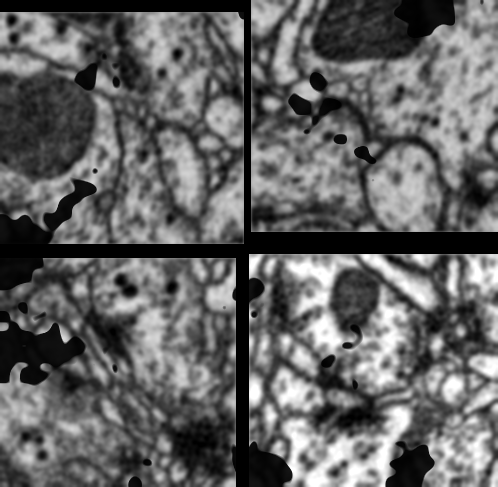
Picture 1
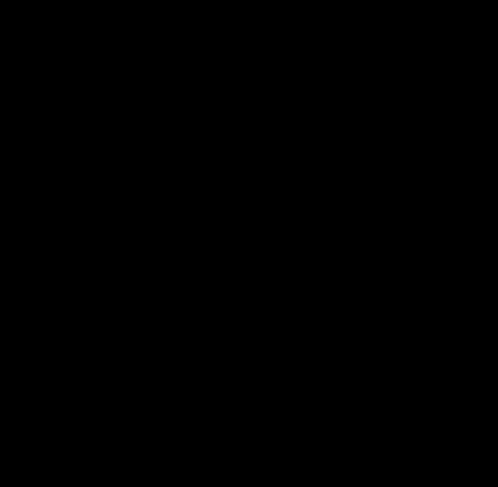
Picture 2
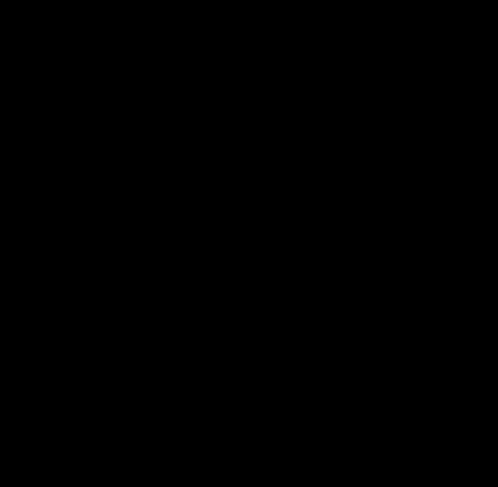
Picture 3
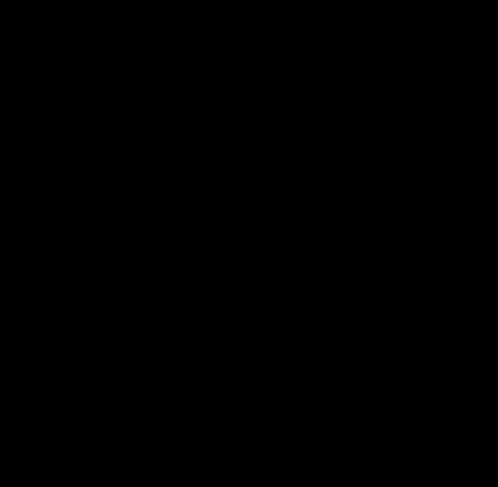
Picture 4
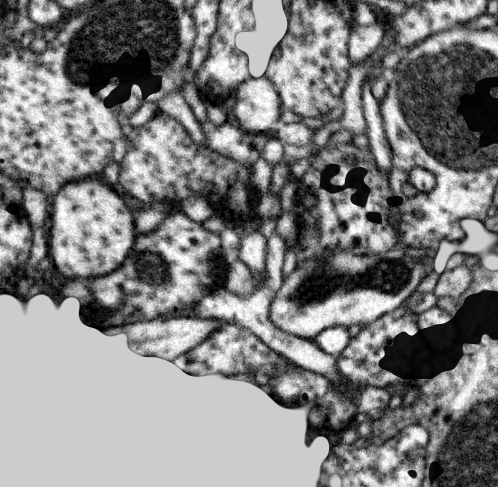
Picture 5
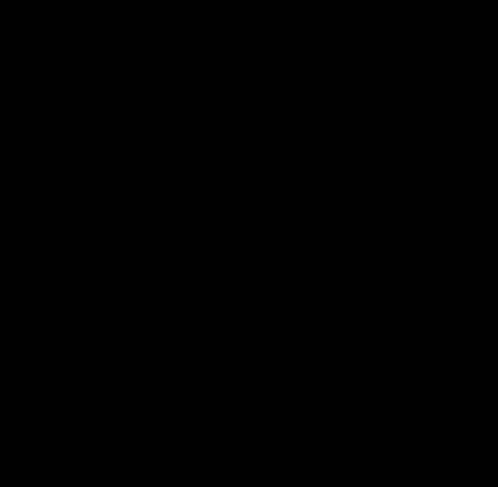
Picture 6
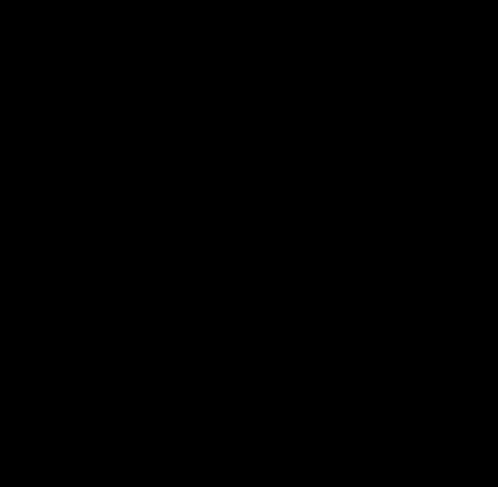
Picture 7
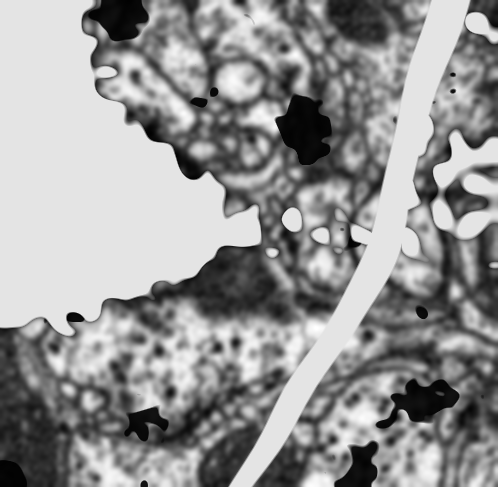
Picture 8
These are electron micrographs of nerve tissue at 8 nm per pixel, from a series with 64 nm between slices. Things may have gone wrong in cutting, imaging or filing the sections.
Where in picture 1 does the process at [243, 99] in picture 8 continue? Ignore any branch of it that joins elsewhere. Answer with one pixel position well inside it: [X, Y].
[225, 115]

